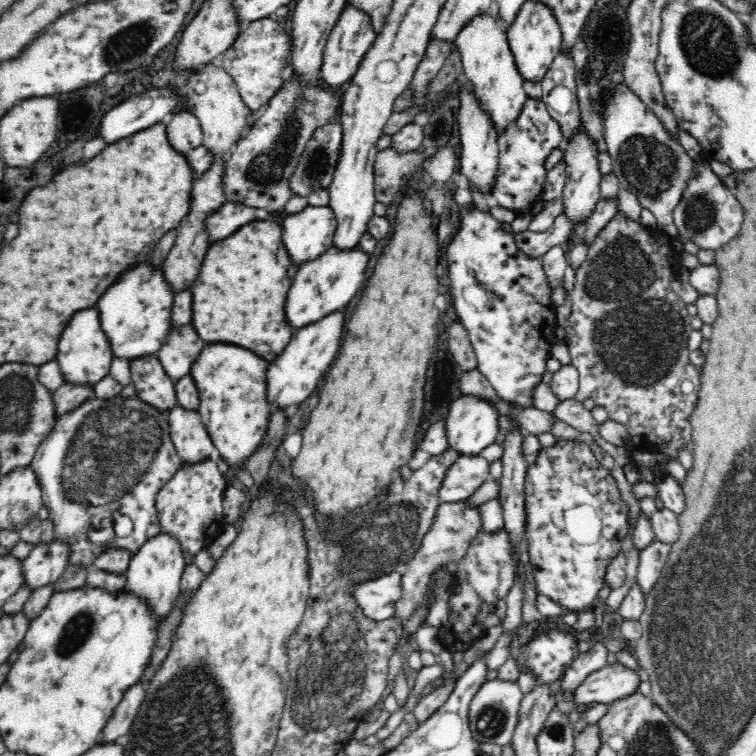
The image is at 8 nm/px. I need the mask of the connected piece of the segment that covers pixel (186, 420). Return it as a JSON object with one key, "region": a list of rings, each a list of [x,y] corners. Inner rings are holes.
{"region":[[[176,405],[169,410],[170,440],[182,464],[201,463],[216,457],[216,448],[199,411],[190,411]]]}

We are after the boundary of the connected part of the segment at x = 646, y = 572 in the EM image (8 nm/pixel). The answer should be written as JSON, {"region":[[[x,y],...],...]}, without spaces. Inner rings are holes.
{"region":[[[653,540],[646,548],[640,551],[640,564],[638,566],[638,584],[641,592],[648,596],[652,588],[656,586],[658,578],[665,569],[670,555],[671,546],[660,541]]]}

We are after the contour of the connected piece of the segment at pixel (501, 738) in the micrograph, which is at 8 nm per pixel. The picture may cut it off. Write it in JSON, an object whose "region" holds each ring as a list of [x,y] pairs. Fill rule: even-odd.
{"region":[[[494,679],[482,684],[470,704],[469,727],[474,738],[479,743],[488,742],[488,744],[499,744],[501,747],[508,745],[518,722],[522,700],[523,695],[517,683]]]}

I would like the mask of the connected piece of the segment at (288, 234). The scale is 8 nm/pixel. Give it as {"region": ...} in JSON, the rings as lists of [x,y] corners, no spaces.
{"region":[[[308,205],[300,214],[287,216],[281,227],[284,246],[292,263],[299,268],[332,247],[337,221],[329,206]]]}

